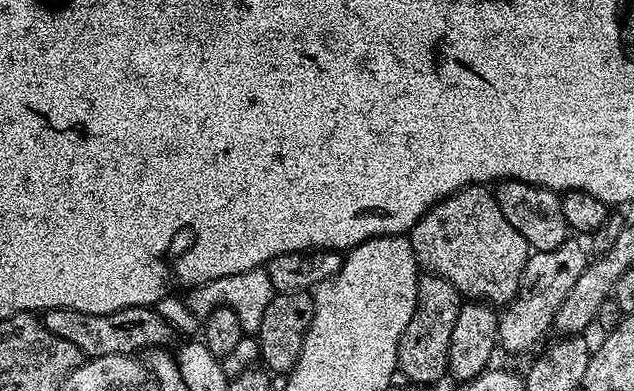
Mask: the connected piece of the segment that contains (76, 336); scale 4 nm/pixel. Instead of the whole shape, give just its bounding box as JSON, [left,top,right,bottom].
[44,307,173,357]

